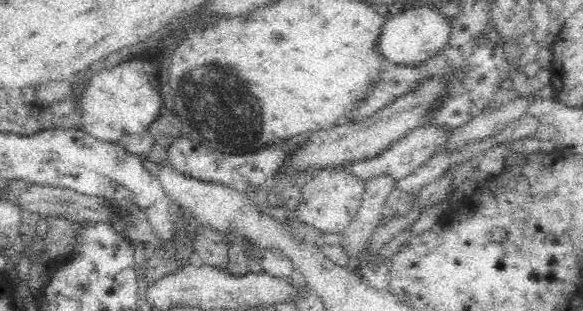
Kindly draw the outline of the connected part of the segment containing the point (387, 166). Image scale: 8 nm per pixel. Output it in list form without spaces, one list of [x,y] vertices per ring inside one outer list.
[[[426,124],[418,127],[418,129],[410,130],[404,137],[398,139],[394,145],[388,147],[382,155],[362,159],[362,161],[354,161],[354,163],[344,163],[344,165],[338,165],[337,167],[353,173],[364,181],[372,179],[372,177],[378,177],[382,173],[396,180],[401,180],[410,175],[418,166],[422,166],[427,160],[430,160],[437,152],[440,152],[444,143],[448,143],[447,139],[451,131]]]

